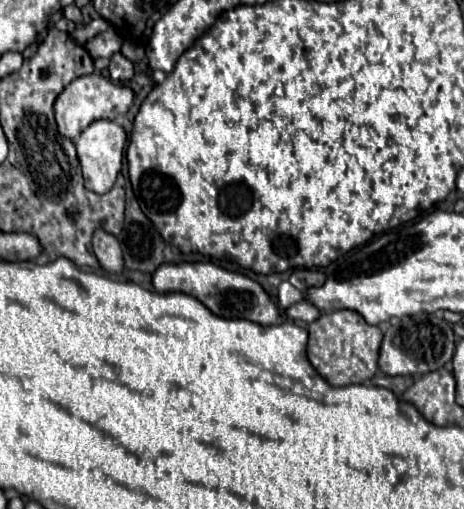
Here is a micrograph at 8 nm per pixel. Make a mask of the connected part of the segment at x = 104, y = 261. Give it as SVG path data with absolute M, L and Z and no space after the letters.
M97 230L93 236L93 250L105 272L109 272L109 274L123 272L123 254L121 254L121 246L115 236L111 236L103 230Z

